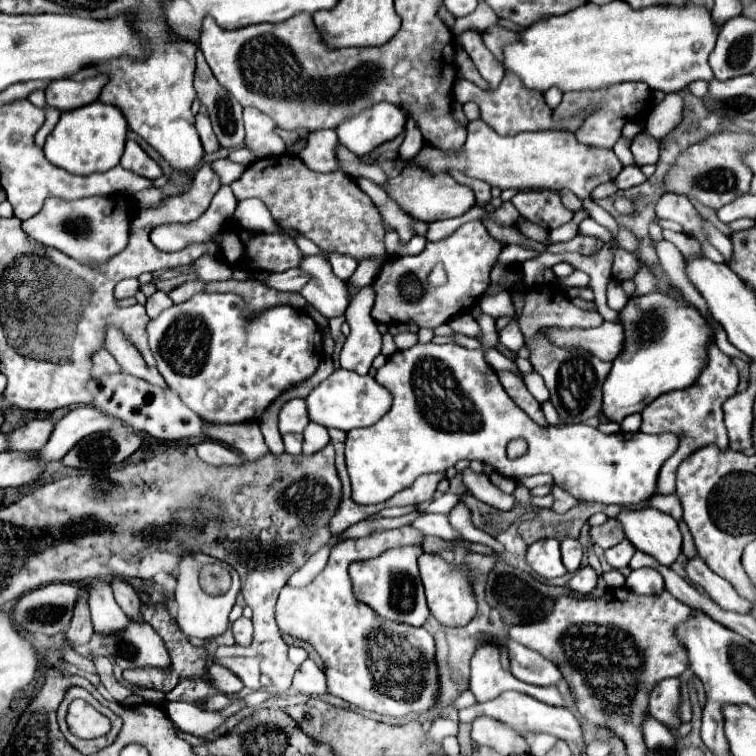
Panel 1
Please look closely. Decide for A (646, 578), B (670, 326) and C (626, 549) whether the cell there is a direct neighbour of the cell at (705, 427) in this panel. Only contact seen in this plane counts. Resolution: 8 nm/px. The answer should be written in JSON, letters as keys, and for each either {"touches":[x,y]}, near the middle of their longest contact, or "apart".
{"A":"apart","B":{"touches":[686,386]},"C":"apart"}

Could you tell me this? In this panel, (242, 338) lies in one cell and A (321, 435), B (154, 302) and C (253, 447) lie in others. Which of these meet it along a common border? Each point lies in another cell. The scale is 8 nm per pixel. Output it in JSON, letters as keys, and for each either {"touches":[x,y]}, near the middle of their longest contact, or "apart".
{"A":"apart","B":{"touches":[161,312]},"C":{"touches":[232,423]}}

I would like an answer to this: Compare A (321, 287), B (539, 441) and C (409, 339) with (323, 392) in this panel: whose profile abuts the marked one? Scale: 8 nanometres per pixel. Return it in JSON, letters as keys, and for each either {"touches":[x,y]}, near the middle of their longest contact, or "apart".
{"A":"apart","B":{"touches":[384,414]},"C":"apart"}

